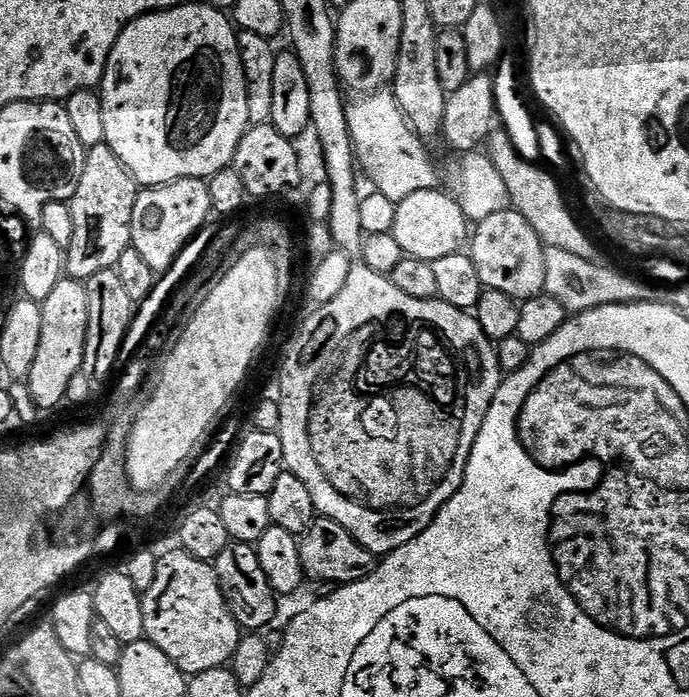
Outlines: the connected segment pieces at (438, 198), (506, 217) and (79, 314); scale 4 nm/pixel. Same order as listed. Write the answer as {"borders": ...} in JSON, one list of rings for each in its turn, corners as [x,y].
{"borders":[[[[440,191],[415,192],[396,205],[391,233],[398,238],[398,246],[402,246],[405,257],[431,262],[446,258],[446,254],[454,254],[465,247],[470,236],[470,221],[464,212],[464,205],[455,195],[447,196]]],[[[515,208],[498,210],[498,214],[490,214],[486,218],[475,221],[474,231],[470,236],[470,255],[478,270],[478,278],[482,278],[485,290],[498,290],[498,294],[506,294],[517,302],[523,302],[541,295],[546,286],[546,254],[545,244],[538,238],[538,230],[522,218]]],[[[65,278],[54,286],[50,298],[41,304],[42,342],[38,342],[38,354],[26,383],[33,400],[40,410],[63,405],[67,398],[67,386],[74,374],[81,372],[86,354],[86,330],[90,322],[90,298],[88,286],[83,280]]]]}

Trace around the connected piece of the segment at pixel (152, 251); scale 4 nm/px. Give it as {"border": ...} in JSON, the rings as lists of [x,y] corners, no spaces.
{"border":[[[182,178],[162,186],[144,188],[134,202],[130,222],[132,248],[142,254],[150,270],[158,274],[169,272],[178,254],[205,227],[208,216],[213,215],[210,190],[203,180]]]}

